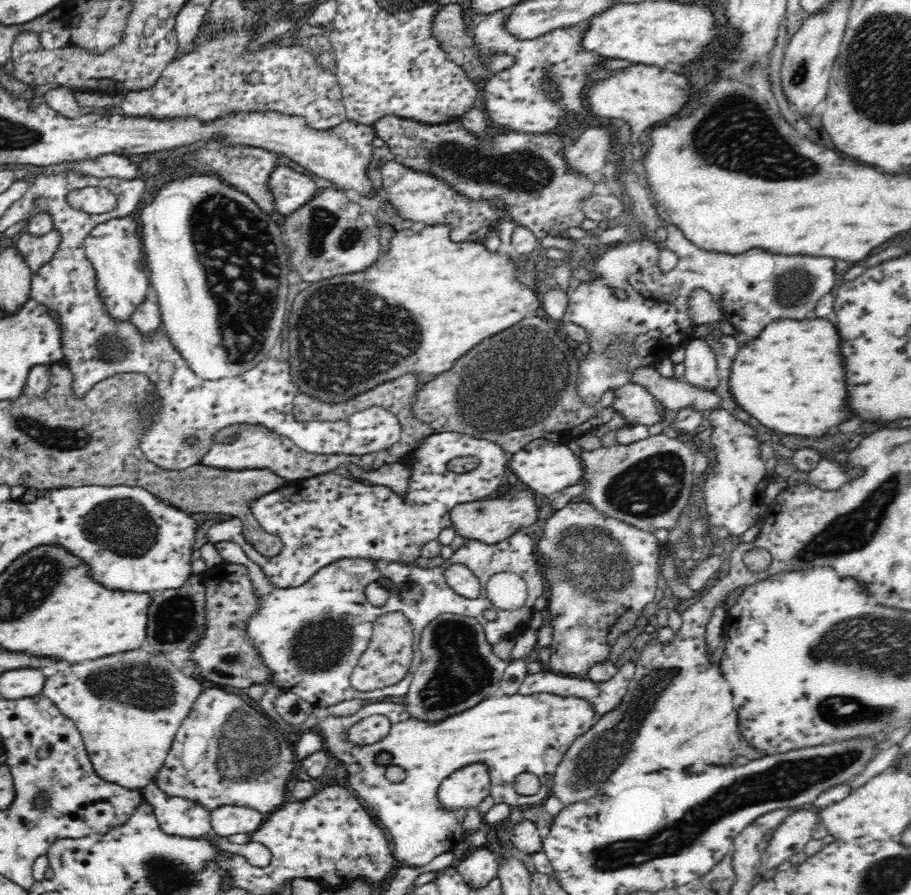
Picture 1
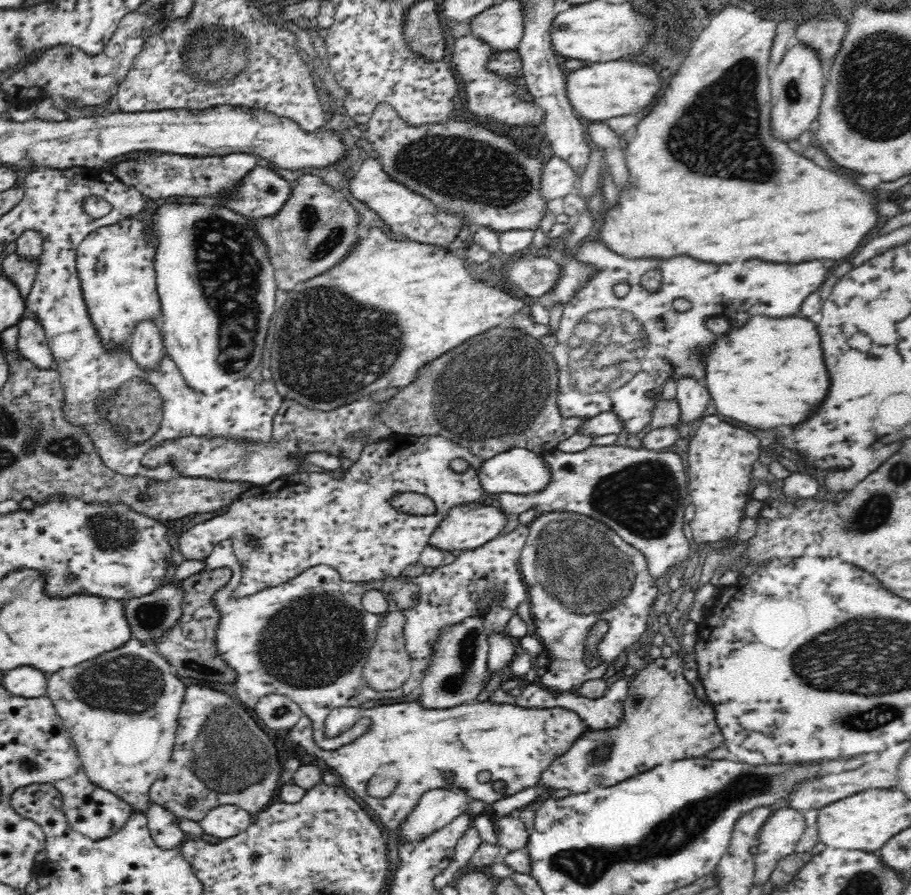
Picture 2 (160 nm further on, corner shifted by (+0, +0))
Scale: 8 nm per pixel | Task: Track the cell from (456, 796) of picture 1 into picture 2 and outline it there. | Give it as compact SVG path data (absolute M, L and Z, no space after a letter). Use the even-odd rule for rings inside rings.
M433 788L425 792L416 810L408 816L400 828L398 837L404 841L417 841L433 830L452 822L458 815L469 810L472 801L466 788Z

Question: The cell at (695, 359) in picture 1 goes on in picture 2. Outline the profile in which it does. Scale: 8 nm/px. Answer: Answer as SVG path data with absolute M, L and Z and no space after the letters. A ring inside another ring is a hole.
M694 375L681 376L676 385L676 399L678 399L680 409L682 409L680 422L692 424L694 420L702 418L704 410L708 408L710 400L712 400L710 388L706 385L705 378L700 379Z

